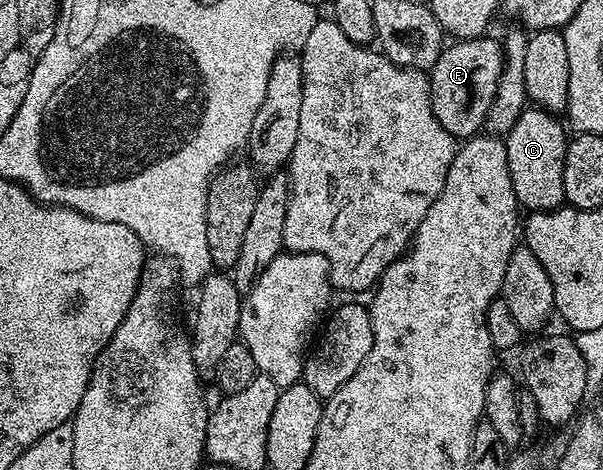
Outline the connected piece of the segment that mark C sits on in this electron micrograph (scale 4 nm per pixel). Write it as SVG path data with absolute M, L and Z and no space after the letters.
M527 108L516 124L505 135L508 152L508 172L512 176L512 188L518 197L519 207L527 211L557 210L566 202L564 196L564 156L568 141L567 127L557 122L551 111Z

